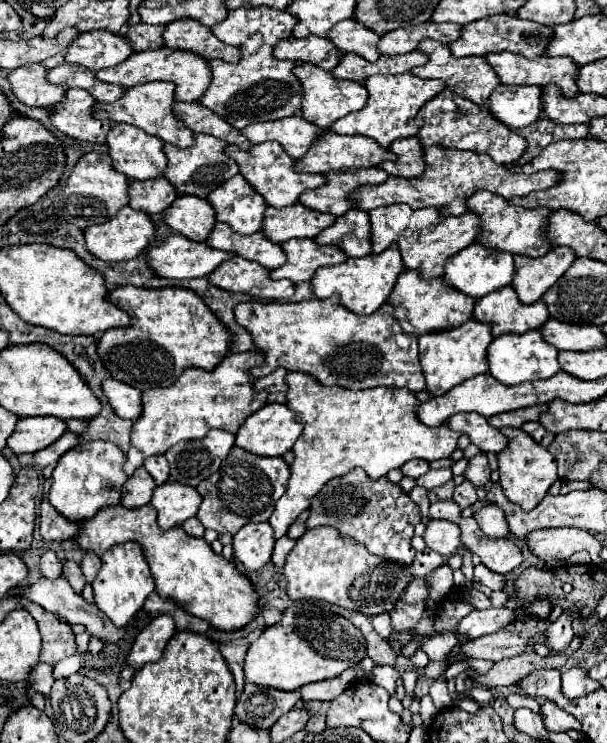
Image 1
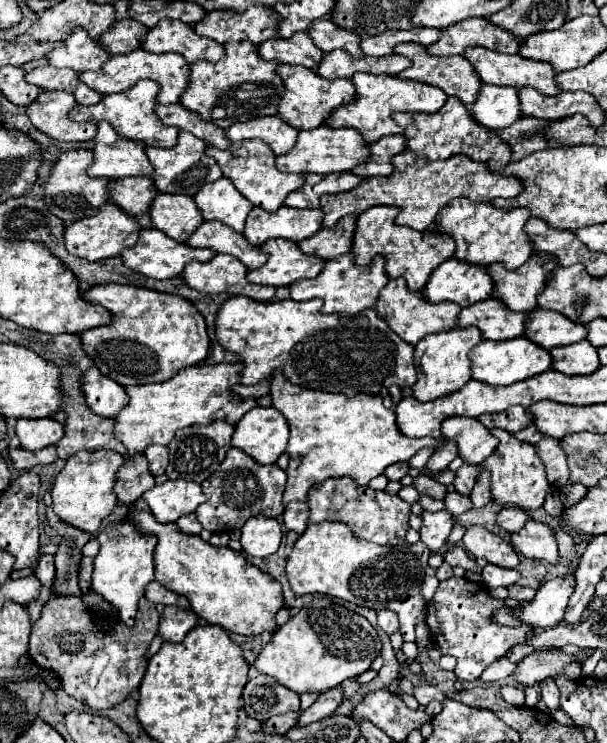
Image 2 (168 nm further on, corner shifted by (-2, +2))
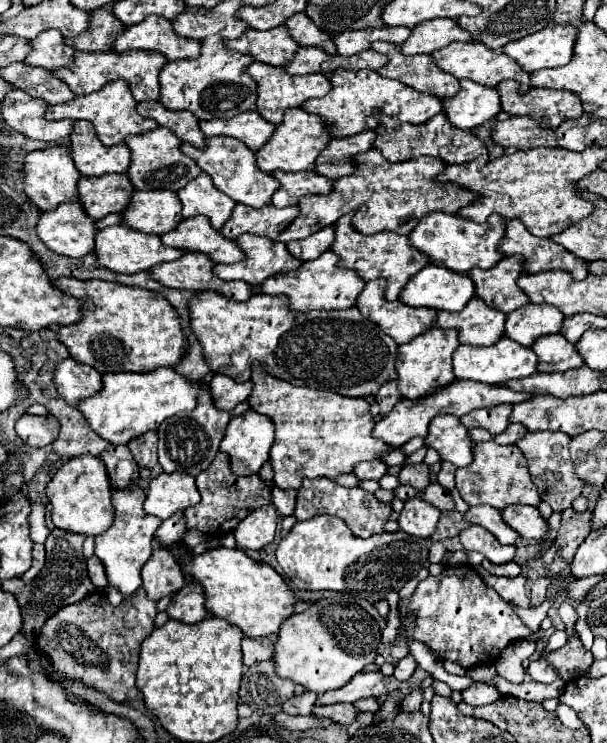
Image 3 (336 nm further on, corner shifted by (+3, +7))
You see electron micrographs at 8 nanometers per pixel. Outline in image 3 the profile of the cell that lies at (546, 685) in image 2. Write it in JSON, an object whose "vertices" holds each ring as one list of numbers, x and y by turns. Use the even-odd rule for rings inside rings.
{"vertices":[[543,659,531,661,529,667,527,667,527,673,531,675,533,681,539,681,539,683,553,683,557,679,555,669,547,661,543,661]]}

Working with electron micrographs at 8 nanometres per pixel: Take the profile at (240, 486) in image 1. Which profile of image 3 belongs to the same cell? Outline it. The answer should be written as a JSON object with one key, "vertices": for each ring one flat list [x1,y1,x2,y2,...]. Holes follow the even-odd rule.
{"vertices":[[223,451,217,453,209,469,197,475,197,489,201,493,201,501,185,509,185,519,189,529,197,529,209,537,223,537,227,531,233,531,249,511,255,511,257,507,265,507,273,503,273,495,271,495,273,483,267,485,263,479,259,479,259,475,235,477,229,467,229,457],[229,479,235,479,235,481,229,483]]}

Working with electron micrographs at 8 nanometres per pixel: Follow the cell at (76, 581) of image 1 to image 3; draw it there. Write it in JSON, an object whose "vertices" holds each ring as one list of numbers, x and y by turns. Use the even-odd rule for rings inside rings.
{"vertices":[[95,555,87,559,87,573,89,573,89,579,91,579,91,583,93,583,97,589,105,589,105,587,107,587,105,569,103,569,101,561,99,561]]}

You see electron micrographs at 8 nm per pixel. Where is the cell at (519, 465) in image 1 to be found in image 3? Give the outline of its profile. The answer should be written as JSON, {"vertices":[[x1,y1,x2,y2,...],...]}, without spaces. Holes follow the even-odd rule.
{"vertices":[[481,427,471,429,473,433,473,463,469,467,457,469,457,491,467,505,491,505,495,509,505,509,515,503,537,507,541,497,535,483,531,481,527,459,517,445,499,445,493,435],[465,485,471,493,465,493]]}

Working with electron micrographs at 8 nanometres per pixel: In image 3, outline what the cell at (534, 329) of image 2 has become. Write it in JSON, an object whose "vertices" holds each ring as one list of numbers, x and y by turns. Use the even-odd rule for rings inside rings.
{"vertices":[[529,303,507,315,505,335,509,335,513,341,523,343,525,347,531,347,543,335,561,333,563,319,565,315,561,315,557,307]]}

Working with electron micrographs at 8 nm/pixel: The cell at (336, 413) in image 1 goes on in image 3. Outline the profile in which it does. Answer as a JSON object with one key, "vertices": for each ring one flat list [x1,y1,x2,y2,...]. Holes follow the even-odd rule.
{"vertices":[[253,363,253,375,251,381,255,383,253,393,249,395,249,405,269,415,271,421,275,421,275,443,271,447,271,463,275,471,275,485,279,489,299,489,301,481,305,477,331,477,337,479,343,473,353,473,353,467,361,461,373,461,385,455,391,447,387,443,381,443,381,439,373,437,375,419,369,411,369,403,365,399,349,399,343,395,337,395,333,391,317,391,311,387,295,387,291,383,285,383,277,377,265,375,261,371,259,363]]}

